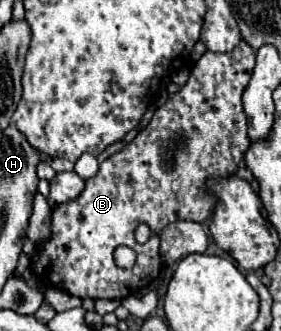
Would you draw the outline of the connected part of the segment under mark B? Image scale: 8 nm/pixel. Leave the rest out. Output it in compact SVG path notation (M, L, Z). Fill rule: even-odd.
M241 41L229 53L213 53L205 51L201 59L191 69L189 81L173 93L163 107L159 107L151 119L151 123L119 153L111 155L99 165L95 177L87 179L85 191L67 203L61 203L53 209L51 223L51 239L37 247L35 257L31 259L33 275L39 279L43 287L57 287L75 297L89 299L125 299L131 293L137 293L151 285L149 279L155 279L161 271L161 255L159 255L159 233L165 225L173 221L195 221L203 223L209 219L215 199L205 191L205 181L215 175L223 177L235 173L239 161L249 149L251 141L247 135L247 117L243 111L241 95L249 85L251 71L255 67L255 49L251 49L245 41ZM145 223L151 229L151 237L145 245L135 241L135 229ZM117 247L129 247L135 251L137 259L131 269L123 269L115 263L113 253Z

